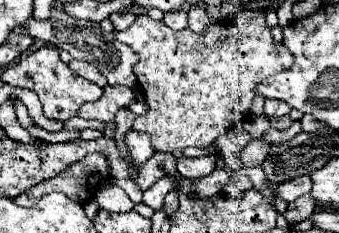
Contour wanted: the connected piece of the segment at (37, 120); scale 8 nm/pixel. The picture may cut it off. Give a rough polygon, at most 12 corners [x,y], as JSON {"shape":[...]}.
{"shape":[[19,89],[21,101],[29,109],[35,125],[59,131],[63,123],[43,117],[41,103],[29,89]]}

